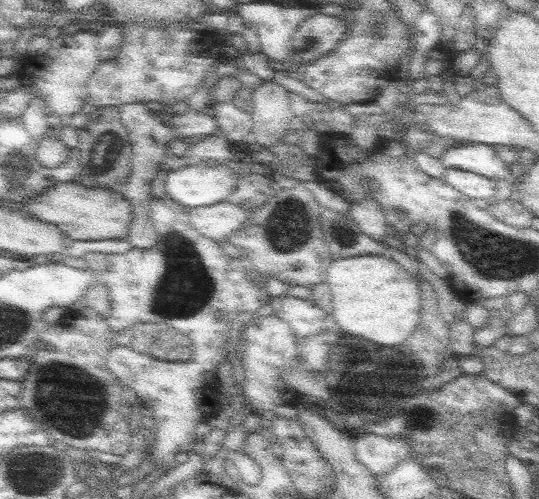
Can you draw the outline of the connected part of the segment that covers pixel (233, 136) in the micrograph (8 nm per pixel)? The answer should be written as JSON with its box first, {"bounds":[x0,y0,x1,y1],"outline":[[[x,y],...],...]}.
{"bounds":[210,99,253,142],"outline":[[[212,99],[210,110],[217,118],[219,129],[230,142],[240,142],[251,136],[253,127],[251,113],[238,108],[233,101],[217,102]]]}

